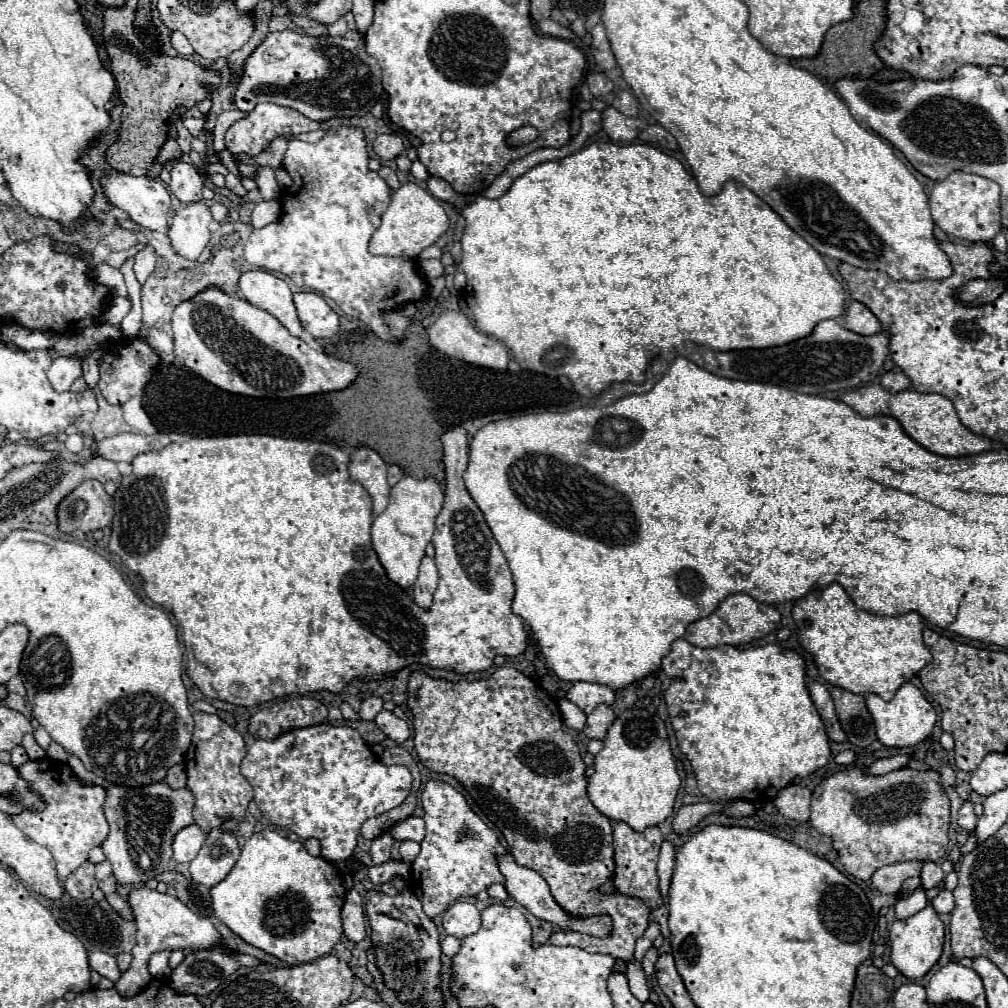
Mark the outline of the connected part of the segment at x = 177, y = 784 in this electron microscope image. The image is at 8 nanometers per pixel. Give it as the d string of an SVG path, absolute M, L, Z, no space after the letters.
M173 766L169 772L167 772L167 778L165 778L165 782L173 788L173 790L177 790L177 788L185 788L187 780L187 772L183 770L183 766Z

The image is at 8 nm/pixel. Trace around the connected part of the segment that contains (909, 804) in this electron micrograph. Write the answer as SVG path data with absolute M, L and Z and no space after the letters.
M861 768L845 770L829 776L821 786L815 788L811 798L811 826L819 834L827 834L833 840L833 848L839 854L839 862L845 870L861 880L869 880L873 872L887 864L919 860L939 862L947 852L947 830L950 825L950 802L941 786L939 774L933 770L921 772L901 768L885 776L863 776Z

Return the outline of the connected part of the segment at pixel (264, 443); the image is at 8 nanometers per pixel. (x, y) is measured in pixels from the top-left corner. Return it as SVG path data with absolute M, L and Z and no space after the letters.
M455 426L447 434L443 434L441 442L445 448L445 504L437 516L437 528L433 534L435 546L435 562L439 568L439 586L435 590L431 610L419 608L411 594L393 584L371 544L371 498L363 486L349 480L349 456L331 444L325 442L309 442L295 440L269 434L239 434L225 436L189 436L189 434L171 433L171 444L157 452L139 454L133 460L133 472L121 480L121 486L115 494L115 518L113 532L109 540L109 550L117 554L123 564L143 578L145 594L165 610L173 612L177 618L187 658L187 674L197 684L197 688L207 698L219 698L231 702L235 706L251 707L261 702L269 702L275 698L283 698L289 694L307 695L321 690L339 692L345 684L355 678L361 680L379 680L385 674L397 672L403 666L413 662L427 664L433 668L455 670L457 674L469 674L487 670L493 664L495 654L501 656L519 656L527 648L527 634L523 628L523 618L511 612L511 602L515 596L515 584L509 570L509 564L493 538L483 512L471 498L465 488L463 472L467 470L467 432L463 426Z

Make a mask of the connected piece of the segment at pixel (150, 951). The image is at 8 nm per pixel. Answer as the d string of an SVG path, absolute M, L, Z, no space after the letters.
M135 888L129 896L129 904L133 908L133 916L137 920L137 944L133 946L133 962L131 966L121 974L121 978L117 980L115 988L119 990L119 994L123 996L135 996L141 988L145 988L151 982L151 974L149 974L149 958L159 952L159 950L205 950L205 948L223 948L227 952L231 952L229 948L225 948L223 944L223 936L215 930L215 926L211 924L209 918L195 914L193 910L189 910L181 900L177 900L175 896L169 894L159 894L157 890L149 890L149 888Z

